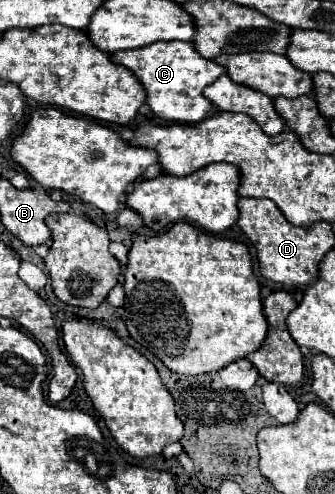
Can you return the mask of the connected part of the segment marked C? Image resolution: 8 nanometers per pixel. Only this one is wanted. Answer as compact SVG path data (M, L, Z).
M159 41L139 49L119 51L111 55L111 61L123 65L139 79L147 93L147 105L157 117L177 123L203 121L213 109L211 101L203 97L203 89L227 73L221 65L203 59L189 41Z

